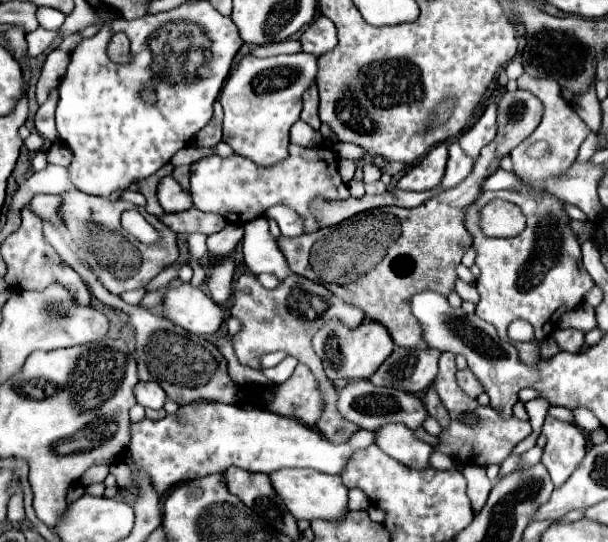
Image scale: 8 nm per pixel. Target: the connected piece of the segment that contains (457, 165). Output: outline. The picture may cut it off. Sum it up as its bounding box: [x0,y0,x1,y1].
[441,140,473,190]

